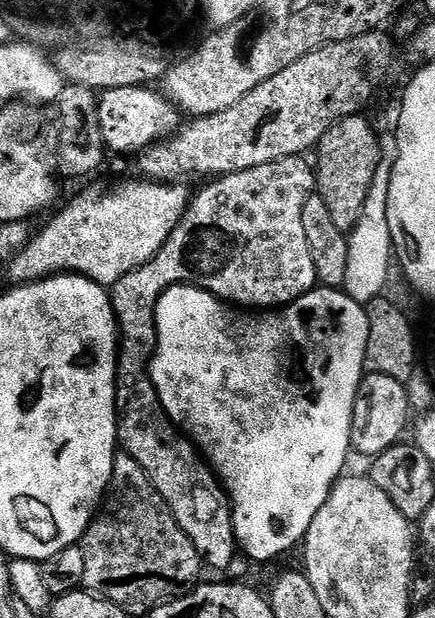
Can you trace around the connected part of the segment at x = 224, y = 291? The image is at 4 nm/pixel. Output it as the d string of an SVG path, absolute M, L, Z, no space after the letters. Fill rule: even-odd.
M297 157L258 165L254 169L225 175L209 182L200 192L191 196L182 221L170 233L166 245L146 265L134 273L126 273L112 288L110 298L118 328L116 357L116 438L123 454L134 457L150 477L154 489L162 493L166 505L174 513L178 525L190 537L201 560L216 571L224 571L238 556L238 544L232 524L232 505L228 493L216 478L211 467L196 450L191 439L174 426L160 404L152 384L152 357L156 354L156 306L172 287L201 287L217 299L240 309L279 309L287 307L298 297L317 286L314 257L306 245L302 229L302 205L316 191L316 173L307 158Z

